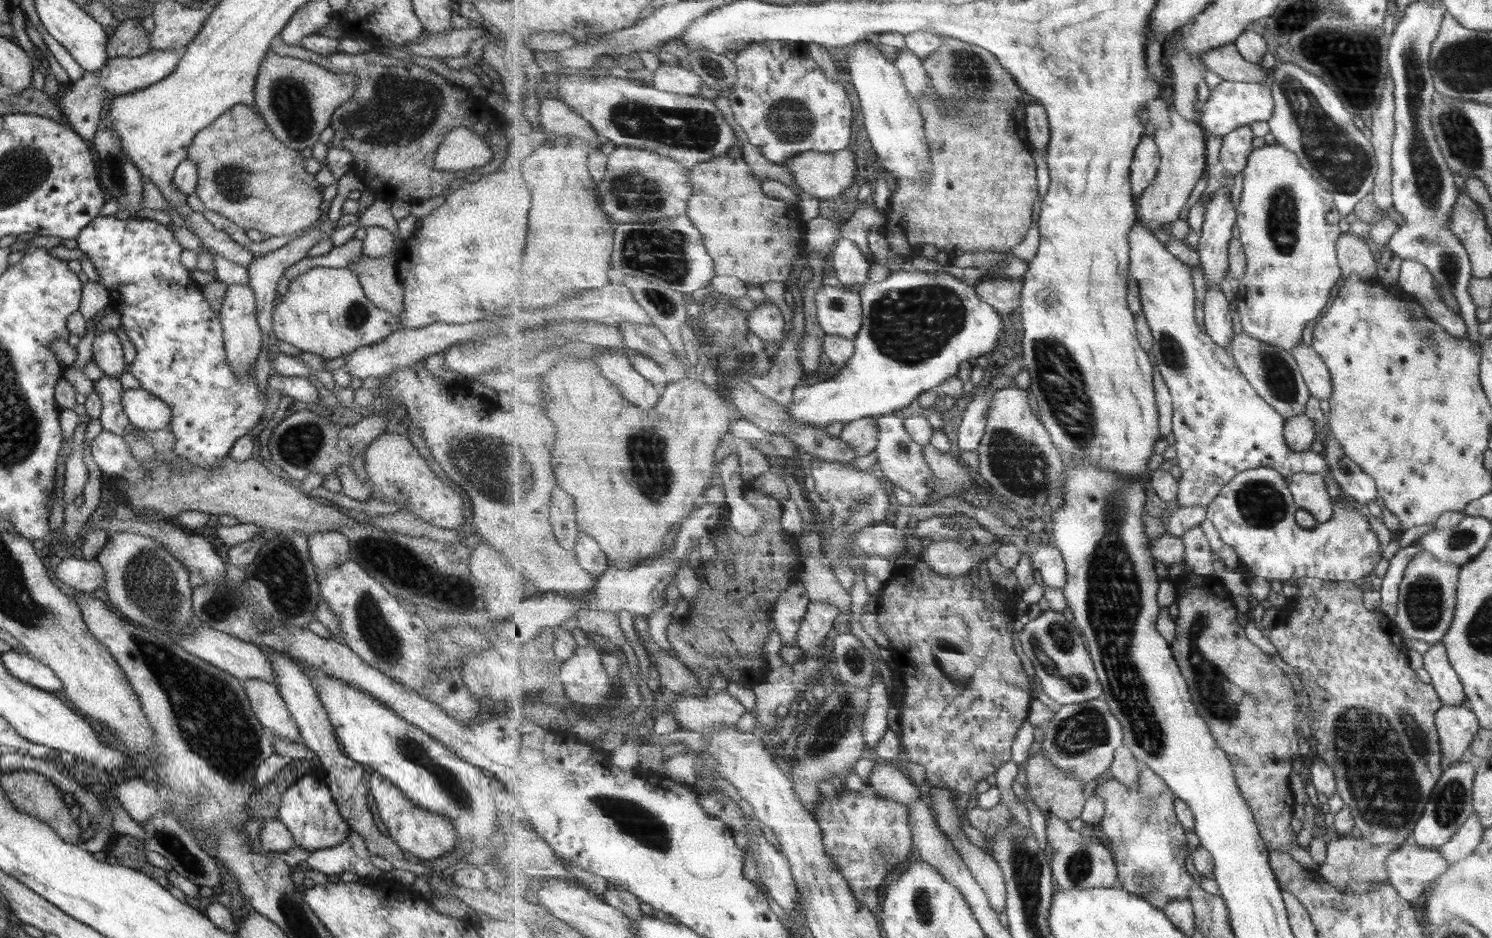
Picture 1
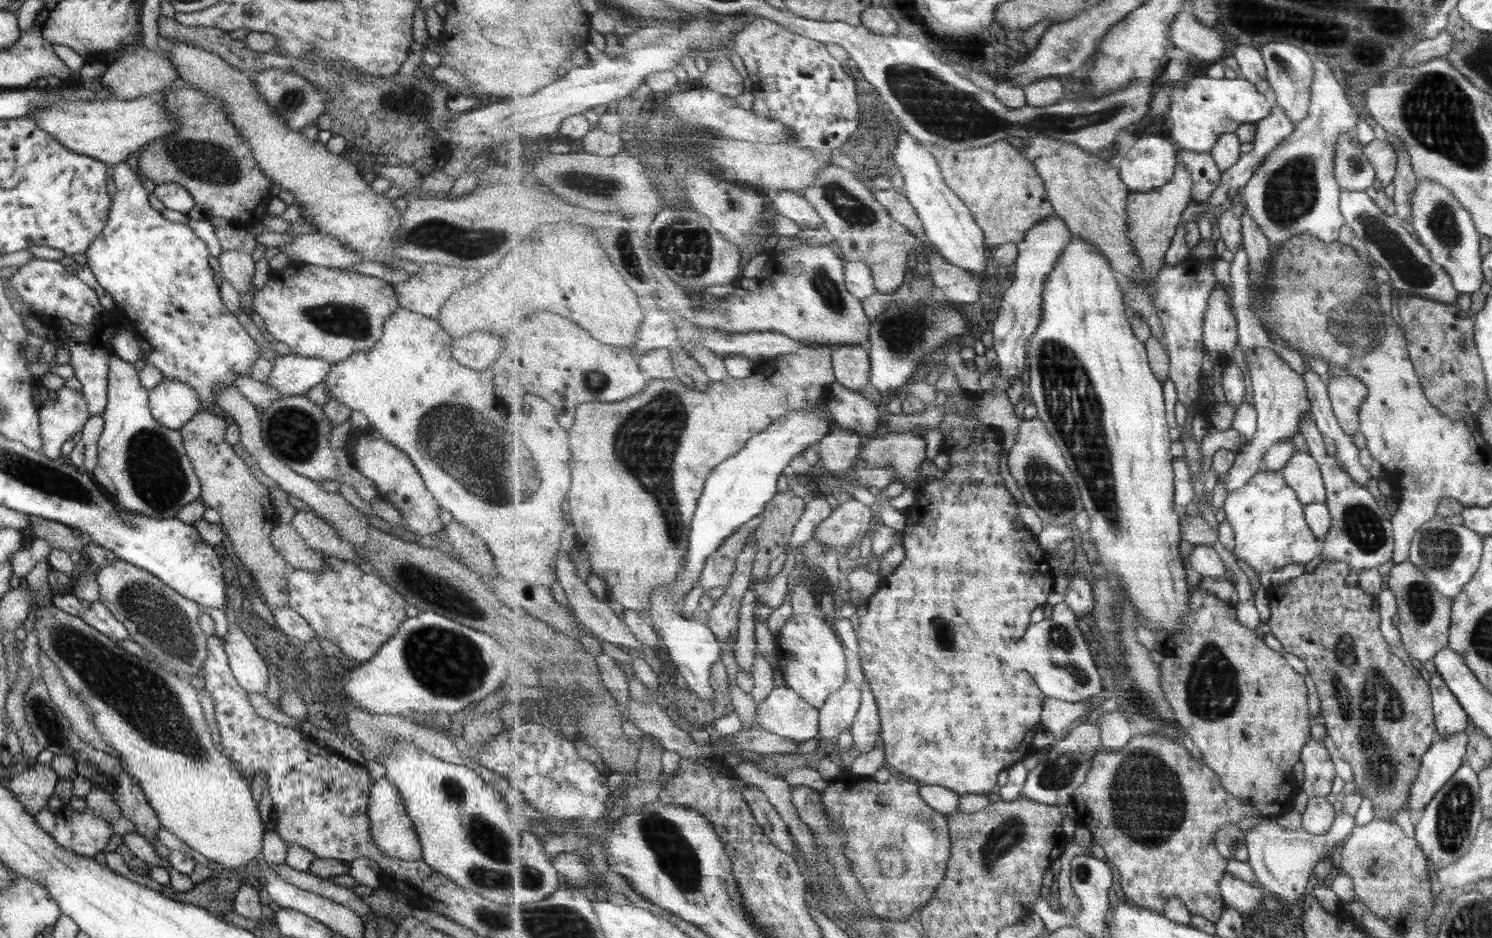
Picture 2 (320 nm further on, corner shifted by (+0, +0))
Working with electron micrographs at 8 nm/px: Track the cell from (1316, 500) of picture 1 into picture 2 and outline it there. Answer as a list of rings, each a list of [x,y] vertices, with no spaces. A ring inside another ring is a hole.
[[[1295,451],[1281,471],[1285,481],[1300,494],[1301,502],[1306,505],[1323,503],[1327,497],[1319,464],[1310,452]]]

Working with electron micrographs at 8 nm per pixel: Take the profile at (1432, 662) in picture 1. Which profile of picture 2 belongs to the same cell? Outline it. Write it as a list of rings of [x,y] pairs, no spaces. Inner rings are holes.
[[[1435,671],[1429,676],[1427,686],[1437,738],[1449,737],[1449,734],[1463,731],[1468,721],[1465,712],[1457,704],[1457,700],[1447,689],[1437,672]]]

